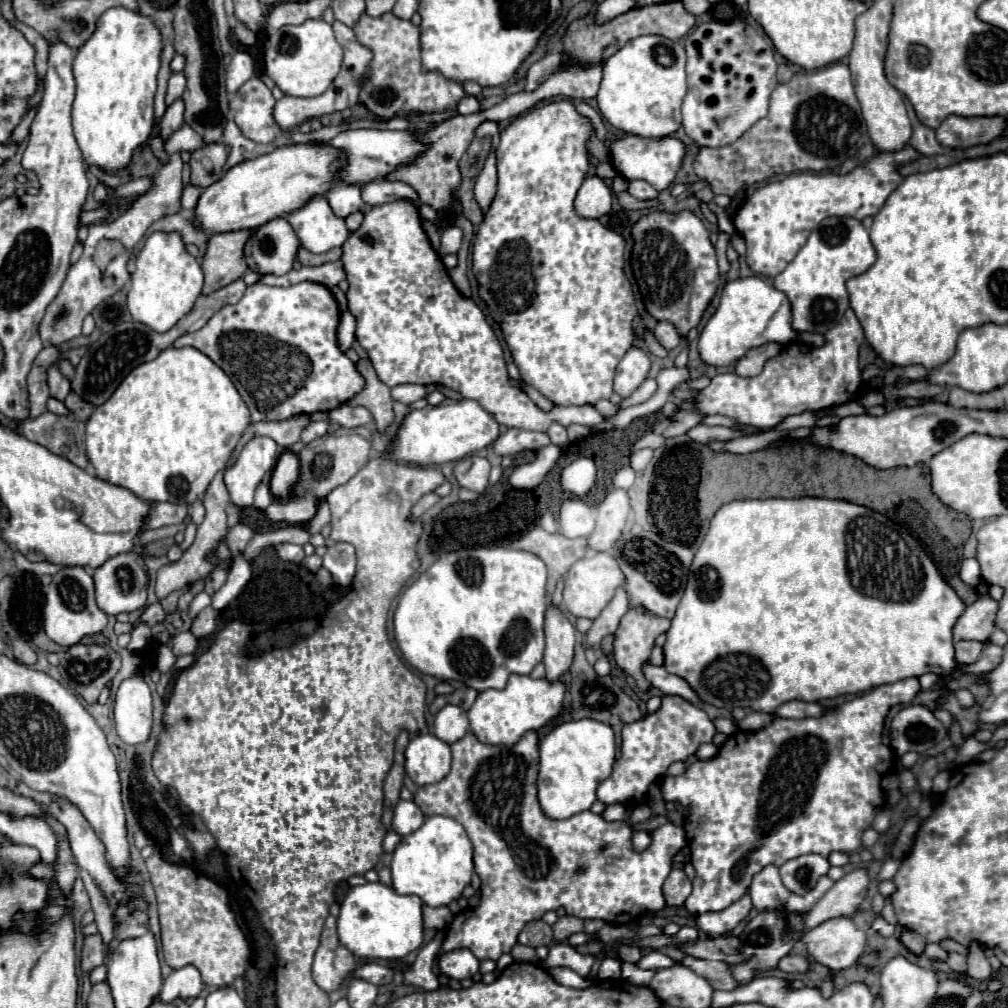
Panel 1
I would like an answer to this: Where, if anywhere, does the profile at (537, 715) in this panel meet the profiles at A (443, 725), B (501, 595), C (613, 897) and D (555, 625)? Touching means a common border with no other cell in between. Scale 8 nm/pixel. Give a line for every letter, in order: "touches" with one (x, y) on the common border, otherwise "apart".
A: touches (468, 720)
B: touches (505, 684)
C: touches (503, 744)
D: touches (552, 682)

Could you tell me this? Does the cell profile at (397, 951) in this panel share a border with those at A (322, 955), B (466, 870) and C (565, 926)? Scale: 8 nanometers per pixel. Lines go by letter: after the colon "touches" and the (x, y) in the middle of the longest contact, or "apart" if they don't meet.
A: touches (343, 943)
B: touches (408, 894)
C: apart

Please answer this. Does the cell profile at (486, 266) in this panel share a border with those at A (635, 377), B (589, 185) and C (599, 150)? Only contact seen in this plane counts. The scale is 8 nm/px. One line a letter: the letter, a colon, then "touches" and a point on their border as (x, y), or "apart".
A: touches (615, 370)
B: touches (575, 208)
C: touches (587, 144)

